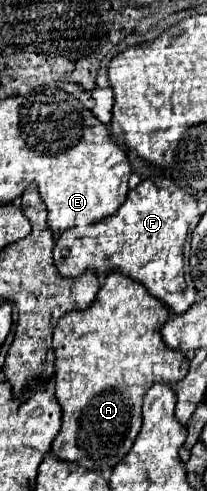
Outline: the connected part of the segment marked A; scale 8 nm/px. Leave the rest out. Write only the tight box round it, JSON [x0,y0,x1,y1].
[52,273,188,473]

